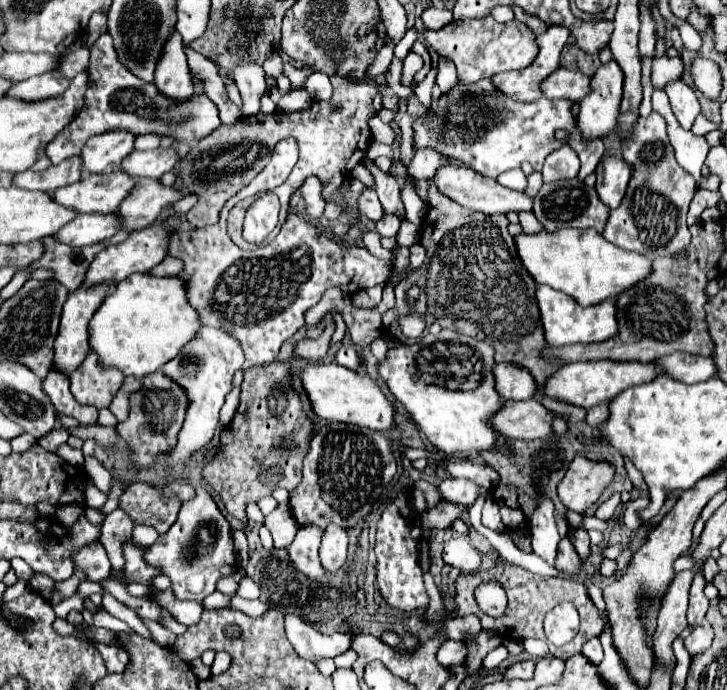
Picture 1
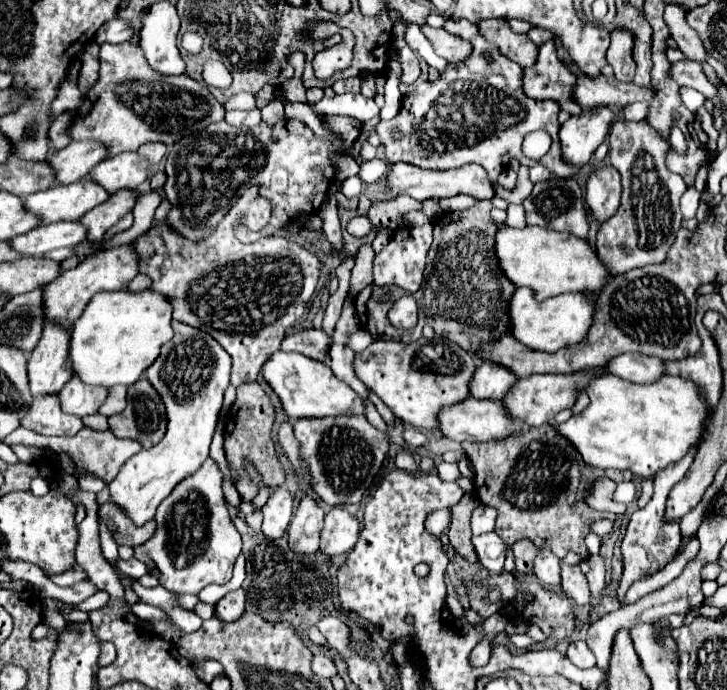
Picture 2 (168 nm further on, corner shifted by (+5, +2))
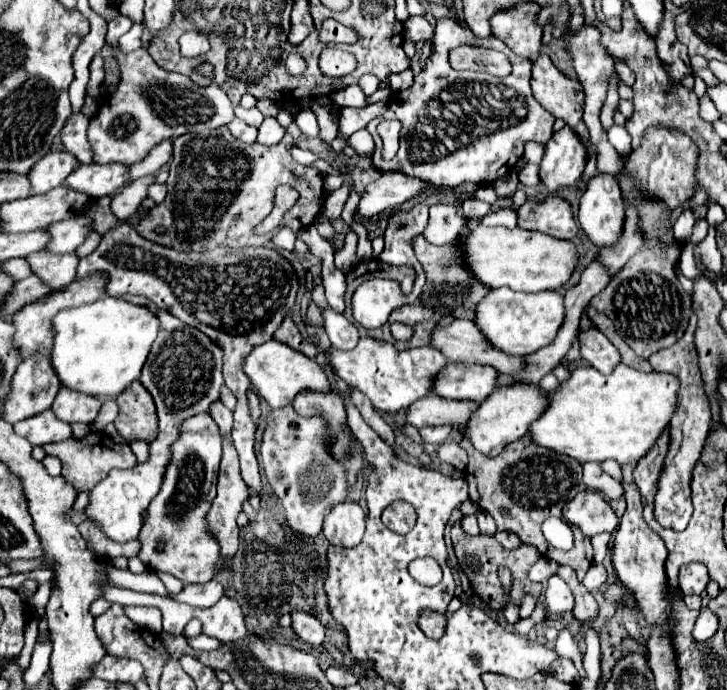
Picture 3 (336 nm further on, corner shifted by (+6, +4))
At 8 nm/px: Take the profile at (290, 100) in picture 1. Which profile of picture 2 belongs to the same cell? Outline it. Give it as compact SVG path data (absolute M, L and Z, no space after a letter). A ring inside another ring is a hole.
M345 93L337 97L323 97L315 103L315 113L323 115L347 115L356 118L365 124L380 112L373 98L362 94Z

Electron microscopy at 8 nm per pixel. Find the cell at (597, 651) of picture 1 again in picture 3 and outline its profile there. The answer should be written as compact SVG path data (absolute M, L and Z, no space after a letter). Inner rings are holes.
M686 563L680 567L680 589L684 595L700 595L708 583L708 569L704 563Z

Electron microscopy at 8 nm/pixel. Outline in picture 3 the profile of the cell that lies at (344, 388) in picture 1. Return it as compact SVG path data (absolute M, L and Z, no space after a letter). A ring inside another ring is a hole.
M274 339L264 345L258 345L248 355L248 361L244 361L244 371L248 373L258 395L264 397L272 409L292 405L296 395L302 391L316 391L316 393L330 393L332 391L328 375L314 359L310 359L310 357L302 355L300 351L288 347L280 341L274 341Z

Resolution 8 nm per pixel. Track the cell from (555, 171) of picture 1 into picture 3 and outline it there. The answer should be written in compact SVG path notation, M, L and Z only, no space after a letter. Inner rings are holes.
M526 163L524 169L518 173L518 179L526 187L536 187L540 185L540 167L534 163Z

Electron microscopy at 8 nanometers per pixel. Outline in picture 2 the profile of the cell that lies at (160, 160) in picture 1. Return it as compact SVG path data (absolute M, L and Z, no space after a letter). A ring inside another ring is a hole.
M121 153L101 161L101 165L89 173L89 179L97 181L97 185L103 189L109 189L109 193L117 193L121 189L135 189L147 179L147 173L147 159L139 157L137 153Z

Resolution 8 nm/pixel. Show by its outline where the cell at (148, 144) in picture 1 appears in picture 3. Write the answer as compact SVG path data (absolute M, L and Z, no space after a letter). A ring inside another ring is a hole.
M170 141L158 143L154 149L150 149L150 153L140 163L134 163L130 167L132 169L132 179L144 177L144 175L154 175L164 163L168 163L170 157L172 157L172 143Z

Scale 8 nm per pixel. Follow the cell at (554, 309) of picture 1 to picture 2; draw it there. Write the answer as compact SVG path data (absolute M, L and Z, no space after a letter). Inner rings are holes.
M517 287L513 293L513 301L509 301L509 333L529 349L553 353L563 347L577 345L587 337L589 325L593 321L593 307L595 303L585 299L581 293L565 293L539 303L535 301L529 287Z

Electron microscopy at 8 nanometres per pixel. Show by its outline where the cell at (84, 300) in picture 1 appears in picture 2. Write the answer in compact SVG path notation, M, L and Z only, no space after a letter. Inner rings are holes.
M49 323L43 337L31 351L27 361L27 375L31 395L57 395L61 387L73 377L69 363L69 331Z

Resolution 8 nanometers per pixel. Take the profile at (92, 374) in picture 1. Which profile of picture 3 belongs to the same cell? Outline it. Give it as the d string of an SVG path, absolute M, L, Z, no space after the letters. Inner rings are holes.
M62 387L52 403L52 411L66 423L92 423L100 411L100 405L102 403L94 395Z

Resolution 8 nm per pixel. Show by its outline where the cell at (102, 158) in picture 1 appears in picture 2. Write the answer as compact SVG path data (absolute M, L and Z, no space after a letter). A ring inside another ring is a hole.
M73 141L61 151L49 157L49 165L55 171L55 183L75 183L91 173L91 169L107 157L103 143Z

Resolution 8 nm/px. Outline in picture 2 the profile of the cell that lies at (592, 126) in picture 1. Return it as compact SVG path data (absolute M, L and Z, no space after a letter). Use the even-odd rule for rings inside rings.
M597 107L581 115L569 117L559 129L561 159L573 167L583 167L593 151L605 141L613 113L607 107Z

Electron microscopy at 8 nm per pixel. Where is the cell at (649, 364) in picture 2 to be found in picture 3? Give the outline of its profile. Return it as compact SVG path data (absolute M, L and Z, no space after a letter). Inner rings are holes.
M590 329L590 331L582 333L580 335L580 347L582 347L580 349L582 359L588 365L594 365L604 375L610 375L616 369L616 365L620 363L618 349L598 329Z

